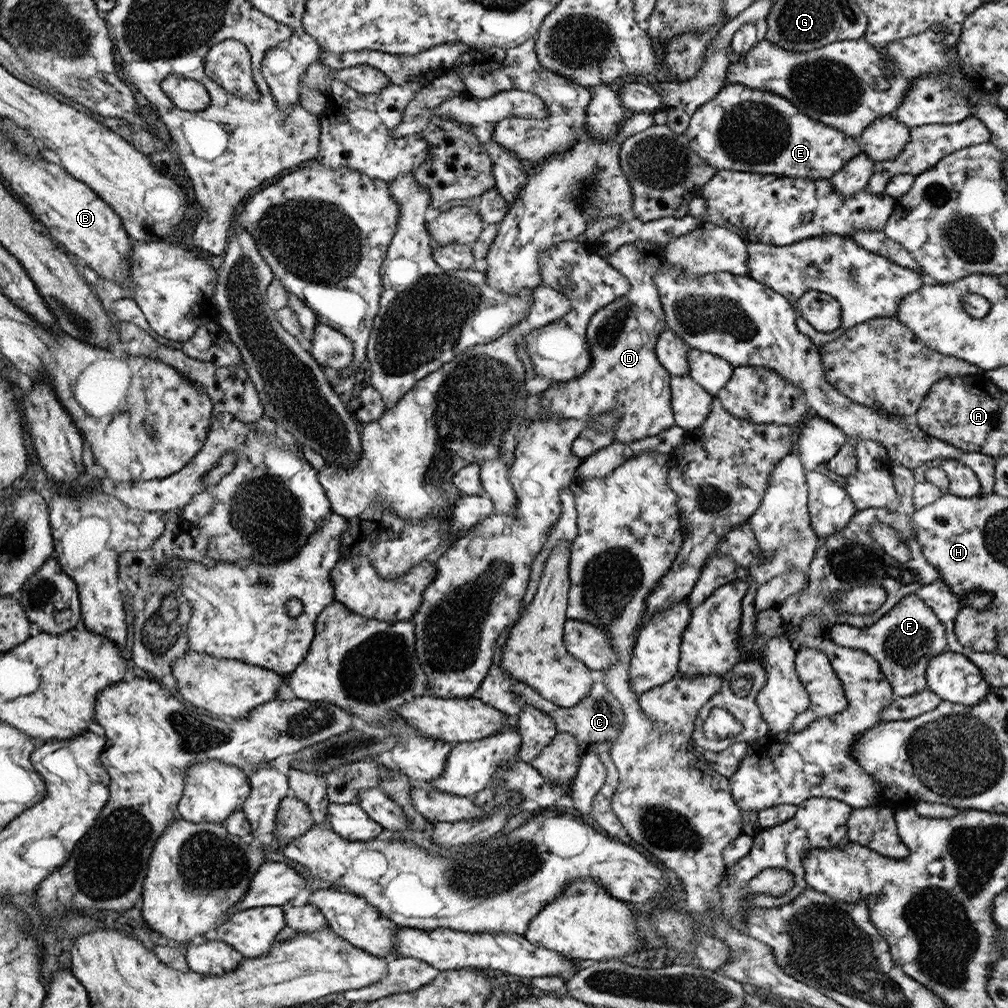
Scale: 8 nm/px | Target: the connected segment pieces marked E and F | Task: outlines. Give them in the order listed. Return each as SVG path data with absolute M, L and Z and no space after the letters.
M727 83L711 101L701 104L691 116L685 133L690 139L691 149L707 159L718 171L734 169L758 174L776 174L780 178L830 179L837 175L846 162L856 158L862 151L858 140L828 126L827 123L816 121L783 95L743 84Z
M918 595L901 598L882 618L870 626L856 628L851 624L837 624L830 630L830 638L838 645L863 650L878 662L879 669L893 689L894 697L905 698L927 688L926 672L932 658L949 650L945 626L934 611Z

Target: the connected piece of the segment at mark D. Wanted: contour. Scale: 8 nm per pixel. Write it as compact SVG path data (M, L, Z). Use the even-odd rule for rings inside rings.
M634 241L632 244L624 245L607 261L611 263L620 274L623 274L631 283L630 292L620 297L618 301L612 301L610 305L604 306L591 320L587 326L587 339L590 343L591 355L594 361L591 368L583 376L574 381L552 382L552 384L538 395L528 398L528 410L525 420L534 422L539 417L541 410L547 414L559 414L562 418L572 418L584 424L598 414L604 414L608 410L614 410L620 418L615 429L607 434L596 433L593 429L582 429L572 444L572 454L578 458L591 457L600 449L610 446L615 442L634 442L643 438L656 436L664 430L671 429L675 425L675 413L672 403L671 373L662 365L657 357L656 344L658 338L666 330L667 312L664 312L662 295L659 294L658 283L655 282L656 274L666 264L666 247L660 247L656 243Z

